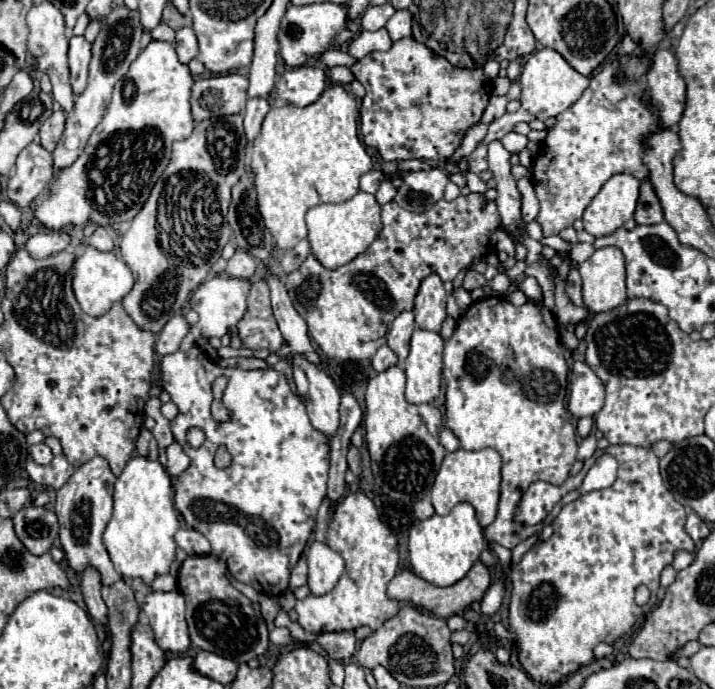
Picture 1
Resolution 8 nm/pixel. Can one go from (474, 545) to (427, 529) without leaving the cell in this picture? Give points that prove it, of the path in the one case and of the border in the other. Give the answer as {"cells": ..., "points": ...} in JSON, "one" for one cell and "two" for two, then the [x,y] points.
{"cells":"one","points":[[447,548]]}

